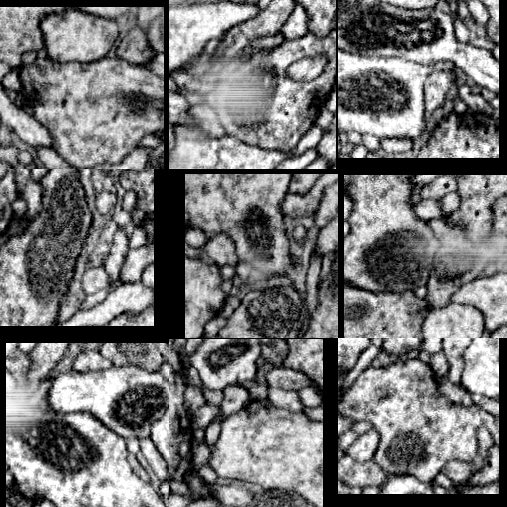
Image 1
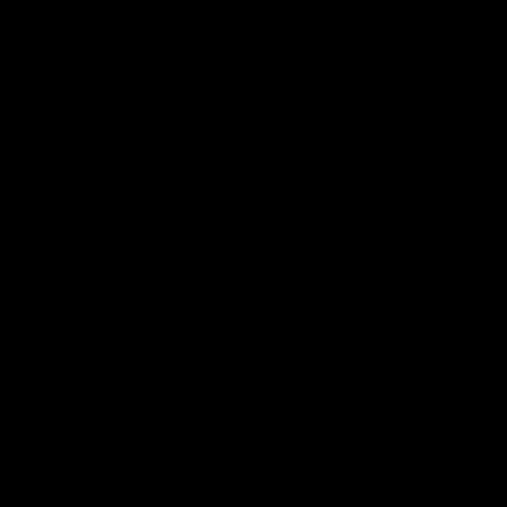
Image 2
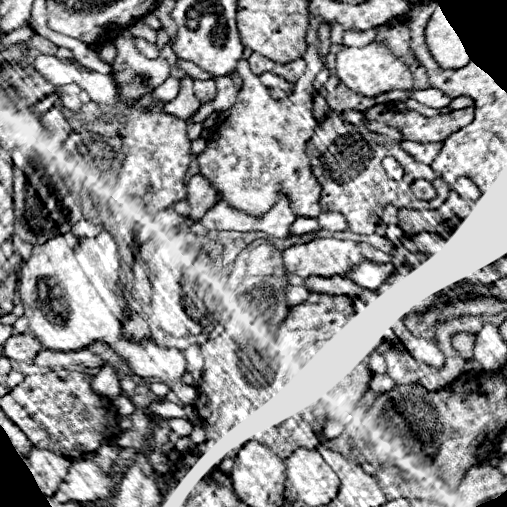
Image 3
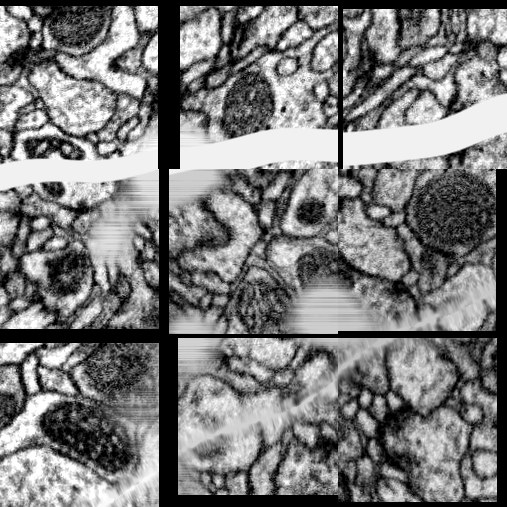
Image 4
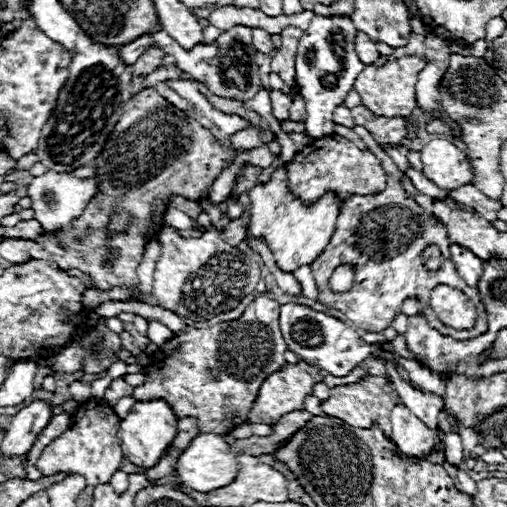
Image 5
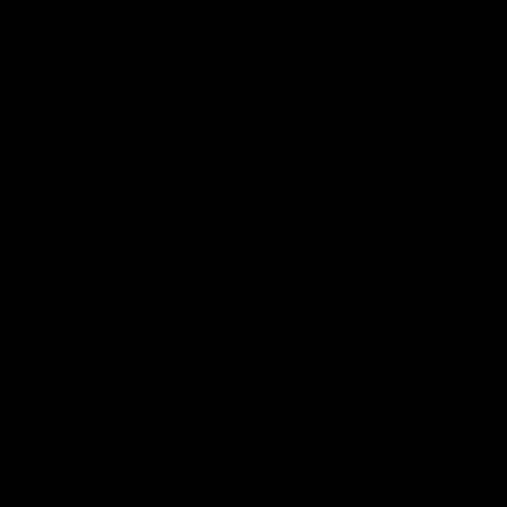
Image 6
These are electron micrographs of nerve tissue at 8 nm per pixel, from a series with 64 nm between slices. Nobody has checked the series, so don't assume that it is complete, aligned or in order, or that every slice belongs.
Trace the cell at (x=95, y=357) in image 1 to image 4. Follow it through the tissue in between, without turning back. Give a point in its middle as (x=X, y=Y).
(x=52, y=380)

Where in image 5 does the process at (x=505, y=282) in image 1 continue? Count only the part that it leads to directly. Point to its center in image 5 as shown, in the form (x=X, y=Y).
(x=260, y=484)

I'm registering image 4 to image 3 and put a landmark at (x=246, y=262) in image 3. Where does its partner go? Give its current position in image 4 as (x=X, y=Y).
(x=278, y=265)

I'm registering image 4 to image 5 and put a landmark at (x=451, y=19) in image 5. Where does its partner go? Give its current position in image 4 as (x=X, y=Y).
(x=4, y=46)

